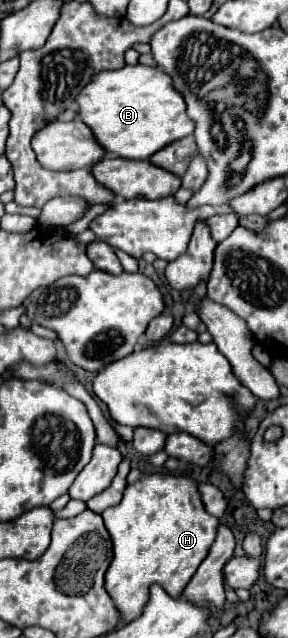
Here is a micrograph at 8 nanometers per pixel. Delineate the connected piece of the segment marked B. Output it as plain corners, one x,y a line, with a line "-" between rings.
125,65
117,71
99,71
77,95
77,115
93,131
105,153
123,159
149,159
165,145
193,133
183,97
171,87
171,77
159,67

